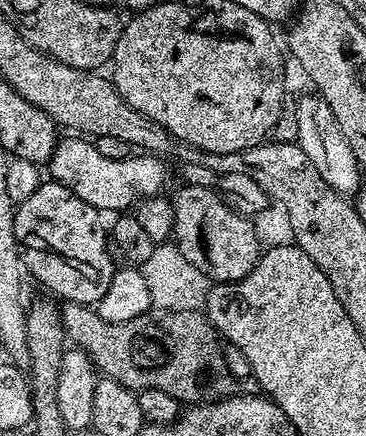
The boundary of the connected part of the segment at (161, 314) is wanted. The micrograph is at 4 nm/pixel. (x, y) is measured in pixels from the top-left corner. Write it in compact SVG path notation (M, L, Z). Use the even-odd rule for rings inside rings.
M65 302L61 306L61 311L65 338L75 348L82 349L89 355L95 368L103 376L110 377L135 393L146 389L165 391L179 403L191 405L225 400L237 392L217 330L210 324L209 318L199 310L174 311L152 307L144 315L124 323L109 323L100 317L95 308L74 302Z

